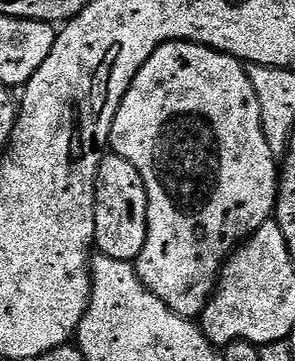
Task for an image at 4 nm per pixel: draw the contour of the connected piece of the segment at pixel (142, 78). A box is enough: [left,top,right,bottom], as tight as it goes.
[110,42,278,320]

